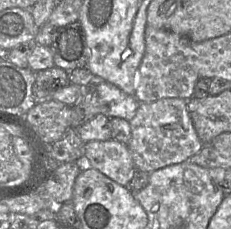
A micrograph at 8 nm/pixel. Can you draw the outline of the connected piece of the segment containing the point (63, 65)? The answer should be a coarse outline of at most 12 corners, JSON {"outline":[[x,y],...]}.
{"outline":[[80,21],[57,29],[54,65],[87,68],[90,49]]}

